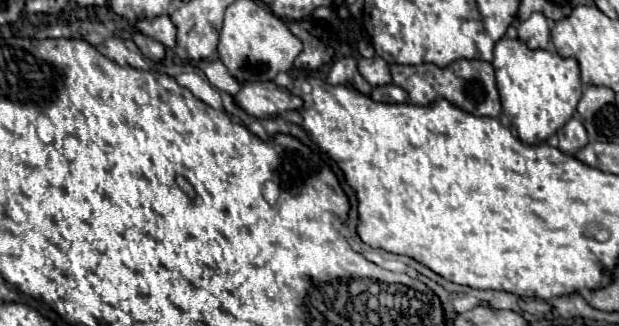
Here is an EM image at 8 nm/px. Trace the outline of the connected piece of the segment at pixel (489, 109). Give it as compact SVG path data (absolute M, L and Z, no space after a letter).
M457 59L455 63L447 67L437 67L433 63L421 63L421 65L391 65L391 81L395 81L397 87L403 87L409 95L409 101L413 105L427 105L437 97L447 99L455 107L471 113L471 115L483 115L483 117L497 117L501 113L501 101L495 85L493 65L479 59Z

